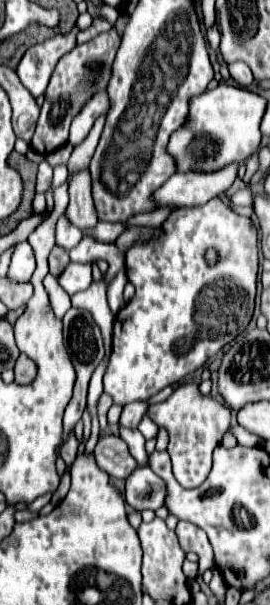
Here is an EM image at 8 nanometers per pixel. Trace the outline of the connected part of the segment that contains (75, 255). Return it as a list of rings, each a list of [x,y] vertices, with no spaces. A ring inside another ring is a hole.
[[[88,236],[82,238],[82,242],[70,250],[70,260],[72,262],[92,262],[92,260],[106,260],[109,264],[106,286],[110,284],[118,270],[124,268],[124,254],[116,248],[116,244],[104,244],[98,240],[92,240]],[[109,273],[111,277],[109,277]]]

